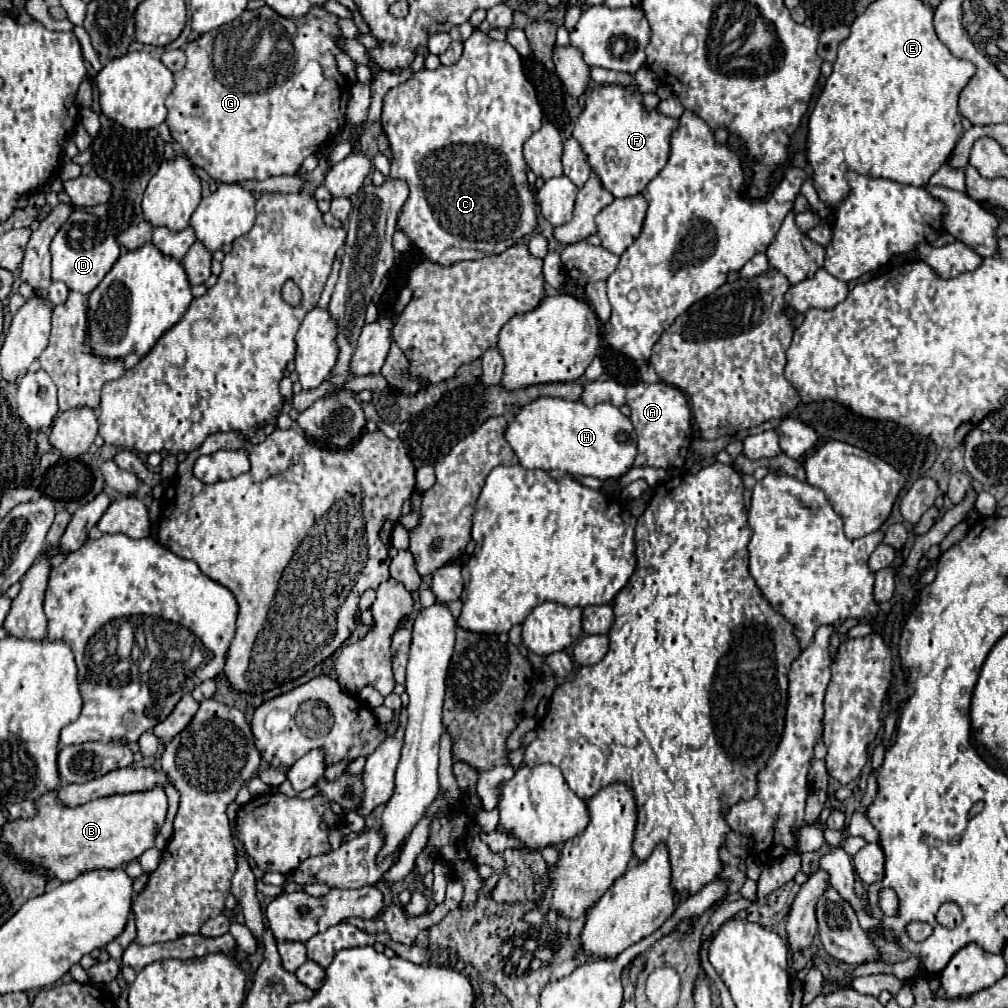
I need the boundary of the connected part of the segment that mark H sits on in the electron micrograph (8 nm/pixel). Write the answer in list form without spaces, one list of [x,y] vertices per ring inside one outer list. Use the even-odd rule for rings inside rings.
[[[538,398],[526,404],[516,414],[514,424],[508,424],[506,440],[524,468],[558,470],[574,478],[594,476],[598,480],[626,474],[634,464],[638,444],[630,418],[616,406],[604,402],[590,408],[584,402],[568,402],[562,398]]]

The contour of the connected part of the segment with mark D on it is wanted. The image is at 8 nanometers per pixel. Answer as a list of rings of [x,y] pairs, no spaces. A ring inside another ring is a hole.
[[[74,210],[72,216],[62,224],[58,234],[54,236],[50,244],[50,256],[52,280],[64,282],[74,292],[90,294],[118,260],[120,246],[114,238],[114,232],[108,230],[108,226],[102,220],[84,210]]]

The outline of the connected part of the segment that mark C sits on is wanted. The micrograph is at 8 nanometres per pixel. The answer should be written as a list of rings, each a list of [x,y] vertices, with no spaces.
[[[474,30],[462,44],[464,52],[456,64],[414,72],[410,80],[386,94],[382,110],[382,128],[392,146],[390,176],[402,178],[410,186],[410,198],[396,228],[408,234],[424,258],[442,266],[478,258],[478,254],[500,254],[538,226],[522,156],[524,142],[542,126],[536,90],[526,78],[520,54],[508,42],[492,40],[482,30]]]

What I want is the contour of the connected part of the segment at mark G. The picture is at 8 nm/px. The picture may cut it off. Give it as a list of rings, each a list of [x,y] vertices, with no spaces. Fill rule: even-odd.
[[[264,4],[262,8],[256,8],[256,10],[244,10],[236,20],[232,20],[208,34],[202,34],[200,38],[190,42],[184,50],[186,66],[174,74],[176,86],[170,92],[170,96],[166,98],[166,110],[168,110],[166,124],[170,128],[172,138],[178,140],[180,146],[184,148],[184,152],[188,154],[190,162],[200,166],[212,180],[224,182],[224,184],[234,184],[234,182],[242,182],[242,180],[250,180],[250,178],[264,180],[270,176],[296,174],[306,156],[310,156],[310,154],[322,150],[326,144],[330,144],[330,140],[334,140],[334,136],[344,126],[346,104],[348,104],[348,86],[350,86],[350,82],[336,68],[336,56],[342,52],[342,48],[336,44],[338,40],[342,40],[342,32],[336,22],[338,22],[338,16],[330,14],[324,6],[312,6],[308,10],[308,14],[302,16],[300,20],[288,20],[288,18],[280,16],[278,12],[272,12],[272,8],[268,8]]]

